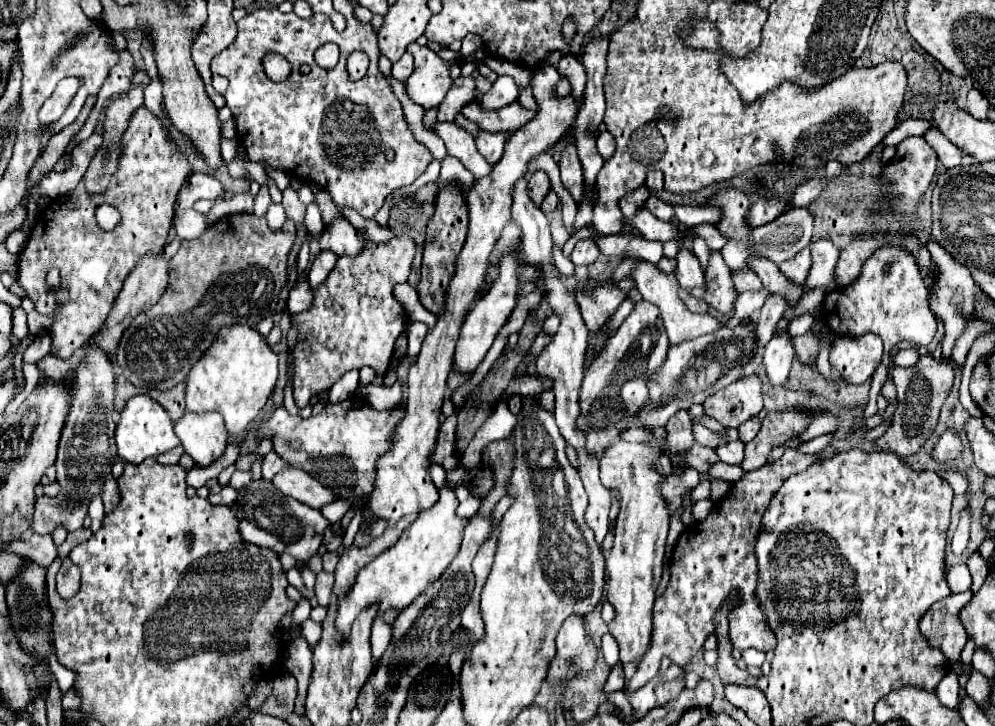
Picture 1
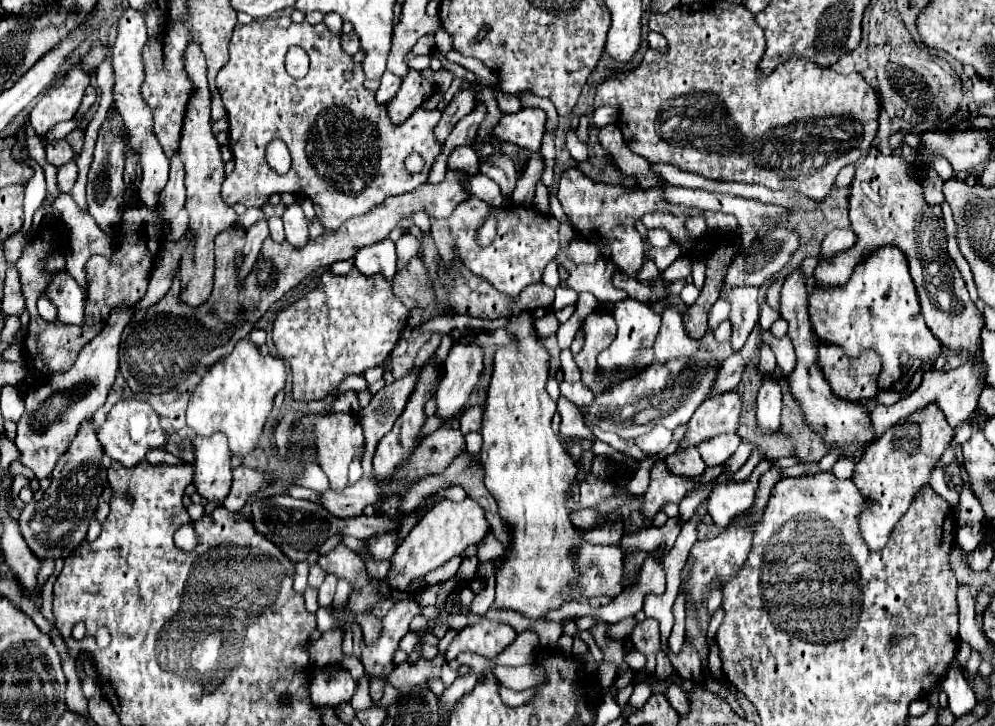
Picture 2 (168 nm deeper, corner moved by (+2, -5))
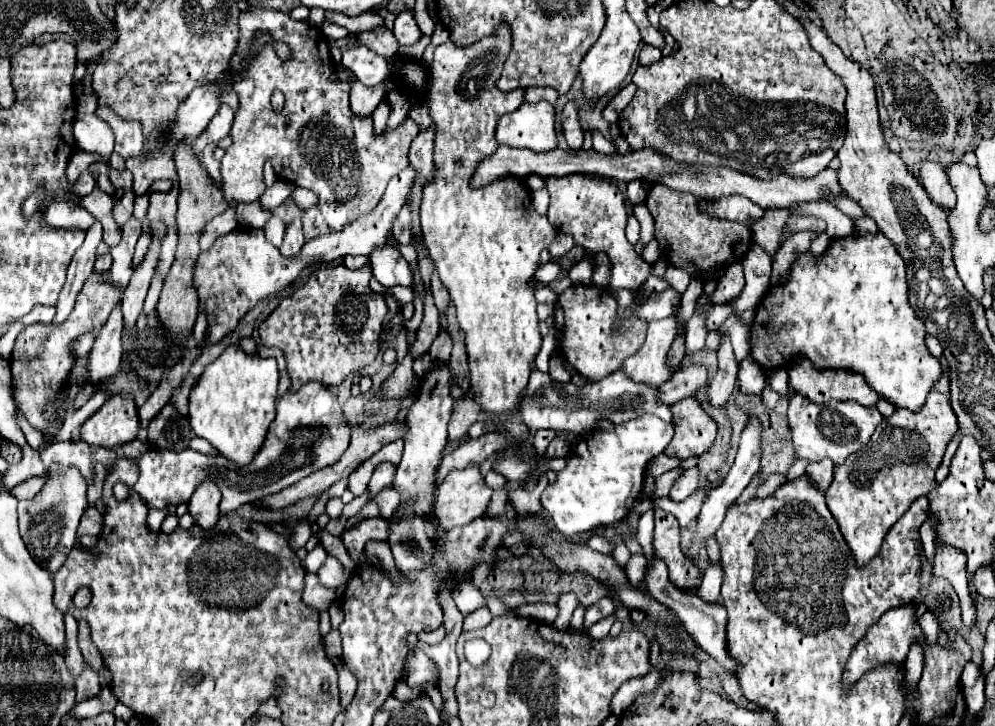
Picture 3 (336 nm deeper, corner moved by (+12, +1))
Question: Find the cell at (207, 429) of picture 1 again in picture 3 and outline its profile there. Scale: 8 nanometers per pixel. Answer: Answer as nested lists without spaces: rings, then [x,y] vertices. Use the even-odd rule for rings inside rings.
[[[208,477],[192,493],[188,501],[188,513],[194,517],[198,525],[202,525],[204,529],[210,529],[210,525],[216,523],[220,517],[218,503],[220,503],[220,489],[214,483],[214,479]]]

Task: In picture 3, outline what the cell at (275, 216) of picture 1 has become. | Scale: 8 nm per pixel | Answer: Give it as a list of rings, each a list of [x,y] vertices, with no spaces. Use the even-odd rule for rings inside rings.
[[[272,217],[272,219],[266,223],[266,227],[264,227],[266,239],[268,239],[272,245],[280,247],[282,237],[284,237],[284,229],[286,229],[286,223],[284,223],[284,221],[280,221],[278,217]]]

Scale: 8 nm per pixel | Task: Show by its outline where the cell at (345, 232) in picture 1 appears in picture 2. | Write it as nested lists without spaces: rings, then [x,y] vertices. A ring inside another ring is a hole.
[[[384,239],[382,243],[374,243],[370,247],[362,247],[356,253],[356,267],[364,275],[380,273],[386,279],[394,281],[398,275],[398,261],[396,261],[394,243],[390,239]]]

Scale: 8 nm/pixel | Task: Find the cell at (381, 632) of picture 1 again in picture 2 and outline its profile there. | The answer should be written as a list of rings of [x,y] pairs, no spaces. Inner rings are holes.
[[[408,632],[399,643],[399,648],[403,649],[405,652],[409,653],[415,644],[419,641],[423,641],[424,636],[418,636],[416,632]]]

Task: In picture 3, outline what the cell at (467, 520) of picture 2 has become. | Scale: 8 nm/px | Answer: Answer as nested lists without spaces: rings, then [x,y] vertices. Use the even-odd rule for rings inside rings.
[[[478,465],[452,471],[438,487],[434,517],[444,531],[458,525],[468,525],[486,513],[490,497],[492,489],[484,485]]]

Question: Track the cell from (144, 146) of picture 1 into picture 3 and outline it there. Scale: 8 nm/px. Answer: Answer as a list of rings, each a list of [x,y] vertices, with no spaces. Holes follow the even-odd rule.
[[[92,271],[92,275],[86,279],[82,291],[78,293],[74,311],[70,313],[70,317],[64,323],[60,323],[60,325],[54,325],[54,323],[52,325],[28,325],[18,335],[14,351],[12,351],[12,359],[10,359],[14,401],[32,427],[48,433],[46,441],[52,439],[52,435],[60,427],[60,423],[44,421],[40,411],[42,411],[44,403],[48,403],[54,397],[54,393],[66,383],[66,377],[74,365],[74,353],[72,353],[74,341],[82,333],[100,329],[106,323],[112,309],[120,303],[122,291],[124,291],[124,287],[112,281],[110,271],[102,271],[102,273]]]

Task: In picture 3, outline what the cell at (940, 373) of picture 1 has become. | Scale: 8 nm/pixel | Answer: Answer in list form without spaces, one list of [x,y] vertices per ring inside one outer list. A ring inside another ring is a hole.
[[[930,393],[920,411],[894,411],[892,417],[886,417],[868,445],[854,455],[856,459],[848,459],[834,469],[834,481],[828,487],[828,509],[836,517],[858,565],[866,565],[880,551],[884,533],[906,513],[912,501],[934,489],[934,473],[956,429],[956,415],[948,397]]]

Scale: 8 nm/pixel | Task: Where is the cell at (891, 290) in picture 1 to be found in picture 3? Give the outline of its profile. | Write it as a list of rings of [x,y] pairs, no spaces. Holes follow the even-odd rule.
[[[878,231],[876,235],[868,233],[862,237],[836,239],[820,259],[812,261],[812,255],[806,253],[800,261],[796,261],[790,271],[790,279],[784,285],[770,287],[758,305],[752,323],[750,353],[764,369],[778,367],[778,353],[784,363],[796,355],[804,355],[818,367],[856,369],[858,373],[864,373],[864,379],[880,397],[896,407],[916,411],[924,405],[932,391],[932,381],[936,381],[942,373],[940,361],[932,357],[926,347],[926,335],[924,323],[916,317],[908,301],[904,261],[896,253],[892,241]]]

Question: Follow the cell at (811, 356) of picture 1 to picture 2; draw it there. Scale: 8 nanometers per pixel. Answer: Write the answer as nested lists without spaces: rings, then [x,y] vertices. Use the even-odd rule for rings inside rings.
[[[764,331],[762,341],[768,343],[772,347],[772,351],[776,353],[778,369],[782,371],[782,375],[790,375],[792,369],[796,366],[796,354],[790,337],[784,335],[782,339],[778,339],[778,337],[772,337],[768,331]]]

